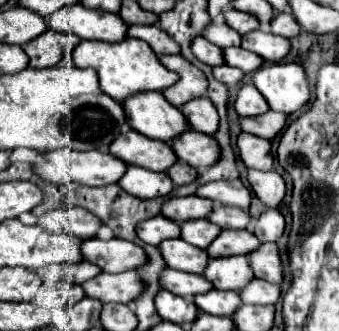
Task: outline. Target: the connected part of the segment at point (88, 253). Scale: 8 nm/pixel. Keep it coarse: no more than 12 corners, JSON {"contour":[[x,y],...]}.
{"contour":[[124,239],[82,241],[84,261],[106,273],[146,263],[144,249]]}

